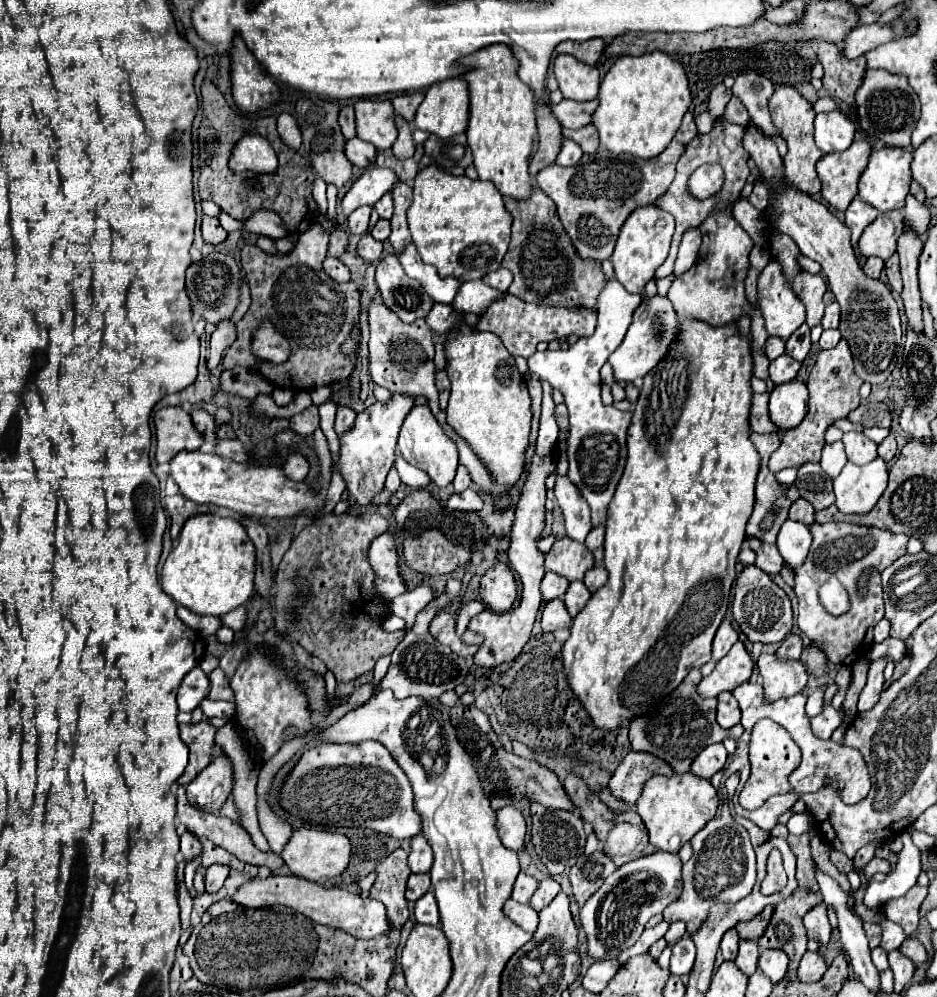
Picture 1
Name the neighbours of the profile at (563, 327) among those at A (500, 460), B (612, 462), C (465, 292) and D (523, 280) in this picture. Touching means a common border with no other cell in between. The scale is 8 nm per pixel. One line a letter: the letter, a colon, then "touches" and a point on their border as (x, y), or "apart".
A: touches (498, 337)
B: touches (595, 327)
C: touches (491, 302)
D: touches (548, 305)

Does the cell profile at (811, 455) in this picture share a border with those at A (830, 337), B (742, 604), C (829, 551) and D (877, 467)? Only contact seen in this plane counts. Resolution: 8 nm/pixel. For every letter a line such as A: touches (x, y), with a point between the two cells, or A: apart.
A: touches (833, 347)
B: apart
C: apart
D: apart

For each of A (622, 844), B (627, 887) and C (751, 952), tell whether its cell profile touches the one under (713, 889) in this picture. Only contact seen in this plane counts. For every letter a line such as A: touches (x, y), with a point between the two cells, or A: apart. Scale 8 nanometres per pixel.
A: apart
B: touches (680, 890)
C: apart

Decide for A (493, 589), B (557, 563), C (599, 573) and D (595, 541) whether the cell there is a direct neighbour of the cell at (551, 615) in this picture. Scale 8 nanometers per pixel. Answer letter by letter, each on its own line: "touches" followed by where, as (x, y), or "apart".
A: apart
B: apart
C: apart
D: apart

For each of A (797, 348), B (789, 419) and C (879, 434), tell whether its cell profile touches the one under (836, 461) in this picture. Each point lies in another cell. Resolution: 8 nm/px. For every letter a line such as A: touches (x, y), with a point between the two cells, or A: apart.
A: apart
B: apart
C: apart

